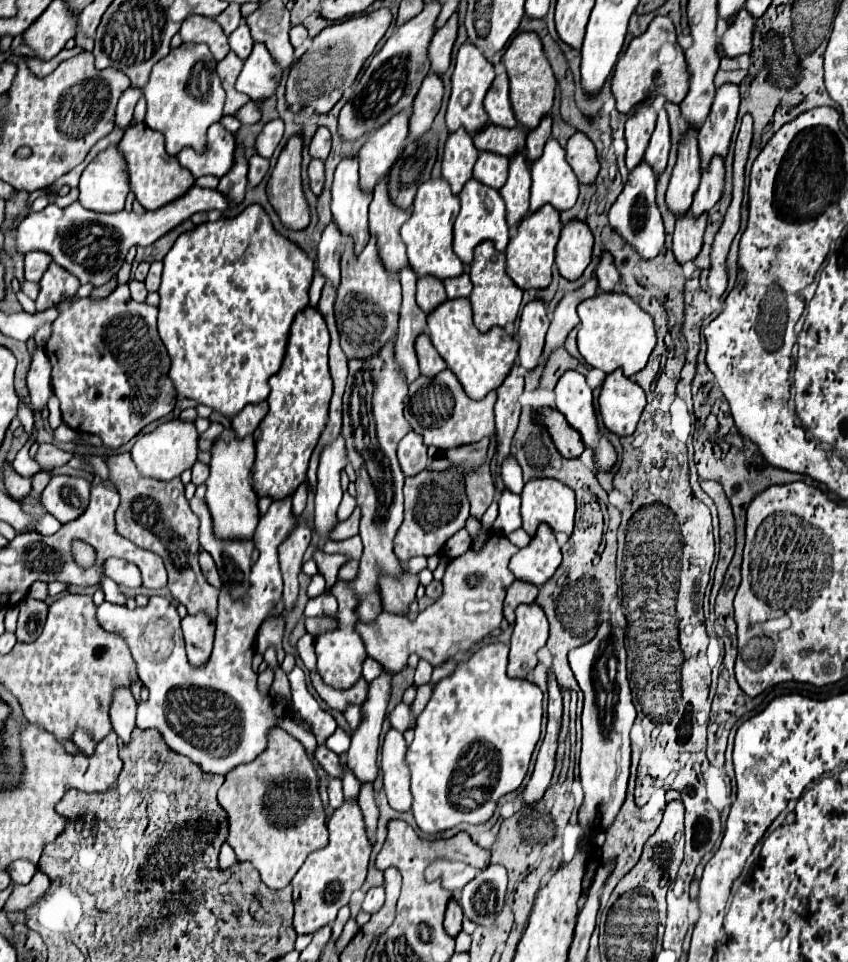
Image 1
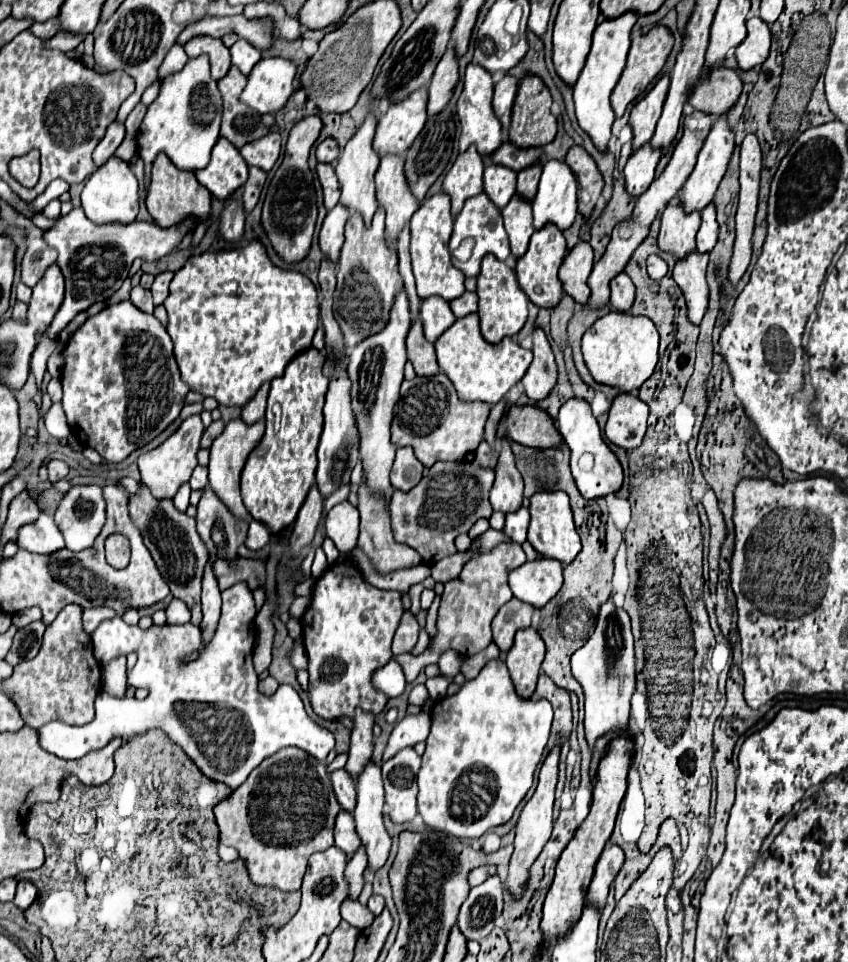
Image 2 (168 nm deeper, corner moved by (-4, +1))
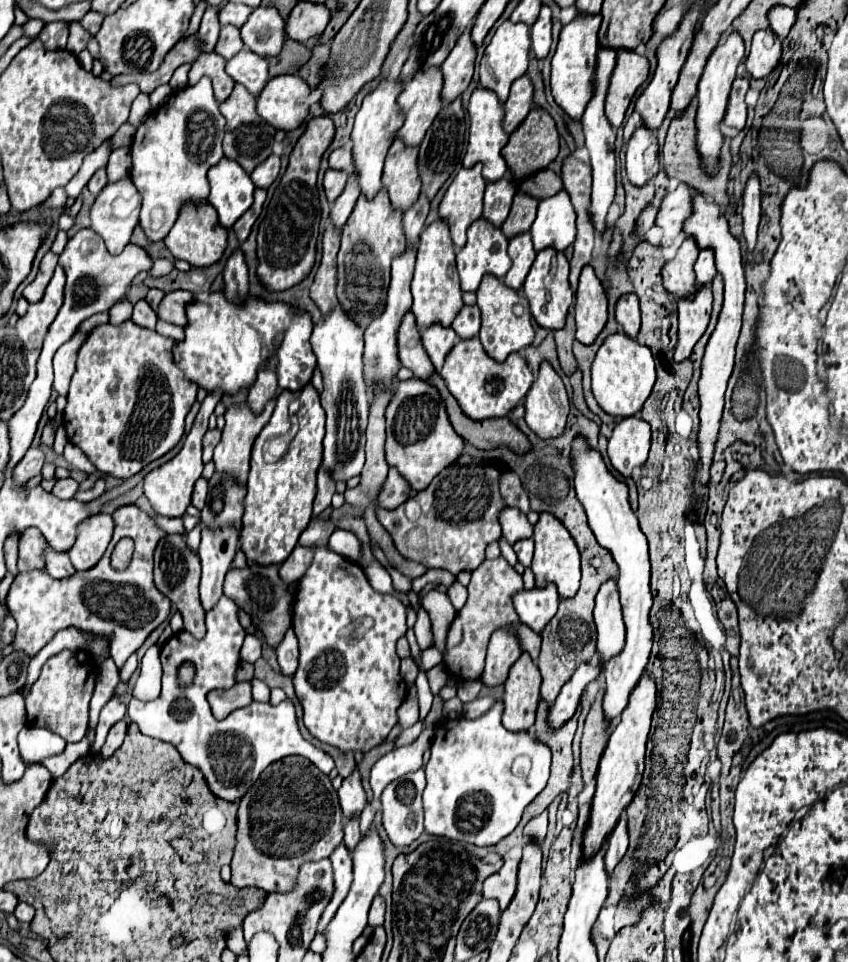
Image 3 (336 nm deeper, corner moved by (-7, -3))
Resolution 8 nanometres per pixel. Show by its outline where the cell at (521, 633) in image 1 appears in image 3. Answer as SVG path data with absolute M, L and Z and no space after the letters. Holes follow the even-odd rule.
M522 654L510 668L504 684L502 724L510 732L526 732L536 718L540 702L540 670L528 654Z

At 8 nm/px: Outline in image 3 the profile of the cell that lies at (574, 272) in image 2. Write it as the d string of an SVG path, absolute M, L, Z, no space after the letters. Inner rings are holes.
M586 266L580 274L578 294L576 294L576 340L590 346L596 342L598 334L604 330L608 312L606 312L606 292L596 278L592 266Z

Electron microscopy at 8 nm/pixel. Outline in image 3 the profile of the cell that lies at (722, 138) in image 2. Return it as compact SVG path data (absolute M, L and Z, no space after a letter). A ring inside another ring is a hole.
M678 184L676 190L668 192L658 208L656 214L656 226L660 226L664 230L662 240L660 240L660 248L666 248L672 244L672 240L676 236L682 236L682 222L686 220L686 216L690 216L690 194L694 190L688 184Z

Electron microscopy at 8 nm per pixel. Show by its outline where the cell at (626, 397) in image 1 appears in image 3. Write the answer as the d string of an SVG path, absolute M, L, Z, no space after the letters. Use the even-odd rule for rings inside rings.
M624 418L616 424L608 440L608 458L622 478L630 478L634 470L646 462L648 450L650 426L642 418Z

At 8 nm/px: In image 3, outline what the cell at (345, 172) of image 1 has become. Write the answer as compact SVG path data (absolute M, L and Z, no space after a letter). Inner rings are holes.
M382 80L370 94L364 96L362 106L356 114L356 122L354 122L354 130L352 130L352 152L354 152L354 166L360 170L360 188L362 194L366 194L368 198L374 198L376 192L382 188L382 168L384 168L384 158L388 148L392 146L394 134L398 132L398 128L402 126L404 114L402 110L398 110L396 98L402 92L404 84L400 80Z

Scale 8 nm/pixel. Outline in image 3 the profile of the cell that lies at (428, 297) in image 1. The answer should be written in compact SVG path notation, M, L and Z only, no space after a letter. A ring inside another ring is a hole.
M430 326L430 330L422 330L420 336L422 336L422 344L436 368L436 374L440 374L448 352L458 342L458 336L454 334L452 328L442 328L442 326Z

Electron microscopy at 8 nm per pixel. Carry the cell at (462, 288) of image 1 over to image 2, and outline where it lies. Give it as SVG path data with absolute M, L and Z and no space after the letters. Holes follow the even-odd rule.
M465 292L459 298L451 300L451 310L455 314L455 318L463 318L471 312L477 310L477 294L475 292Z

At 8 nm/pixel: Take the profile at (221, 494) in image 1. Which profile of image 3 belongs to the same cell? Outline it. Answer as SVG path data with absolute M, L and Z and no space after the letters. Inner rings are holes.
M276 396L270 400L268 406L264 406L260 414L254 414L248 404L230 406L226 410L226 426L222 430L222 440L214 450L216 470L222 470L222 474L234 474L236 478L240 478L240 482L246 482L254 438L270 420L274 402Z

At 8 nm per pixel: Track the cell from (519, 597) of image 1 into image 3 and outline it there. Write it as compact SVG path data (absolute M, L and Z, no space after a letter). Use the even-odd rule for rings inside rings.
M506 630L494 632L490 638L490 646L488 646L482 684L490 688L504 684L512 664L520 658L520 654L522 654L520 646L512 632L506 632Z

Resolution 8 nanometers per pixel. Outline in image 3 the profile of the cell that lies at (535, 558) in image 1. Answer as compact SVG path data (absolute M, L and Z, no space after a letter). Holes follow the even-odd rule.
M546 586L546 590L522 590L514 598L514 606L520 622L540 634L558 610L558 592L554 586Z

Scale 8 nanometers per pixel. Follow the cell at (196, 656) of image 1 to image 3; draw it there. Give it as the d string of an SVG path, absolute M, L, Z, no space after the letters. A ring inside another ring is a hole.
M224 524L216 530L202 528L202 542L198 548L198 558L202 564L202 580L200 580L200 598L204 610L210 610L220 596L224 576L238 552L238 530L230 524Z

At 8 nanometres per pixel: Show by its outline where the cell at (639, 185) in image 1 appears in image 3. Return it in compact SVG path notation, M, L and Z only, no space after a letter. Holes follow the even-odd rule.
M638 126L626 148L628 178L632 184L642 186L658 172L658 168L660 168L660 160L658 160L656 132L646 126Z

